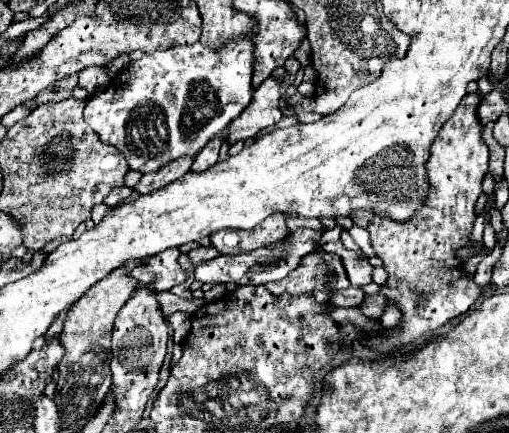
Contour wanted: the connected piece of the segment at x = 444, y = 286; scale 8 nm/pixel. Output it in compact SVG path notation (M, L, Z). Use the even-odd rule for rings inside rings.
M477 93L465 95L431 143L427 161L427 201L423 203L423 209L411 217L411 221L399 223L361 209L349 215L355 225L369 231L371 247L375 255L383 259L383 267L387 271L387 283L381 285L379 293L365 295L363 303L359 305L361 313L375 325L369 329L361 327L359 341L379 353L391 353L413 343L421 335L443 327L451 319L467 313L481 297L483 287L473 281L457 255L459 249L473 245L471 231L475 223L475 205L481 195L481 181L487 173L489 161L489 149L481 139L483 127L477 121L479 101L481 99ZM387 301L399 305L403 315L399 327L385 329L381 325L381 315Z

